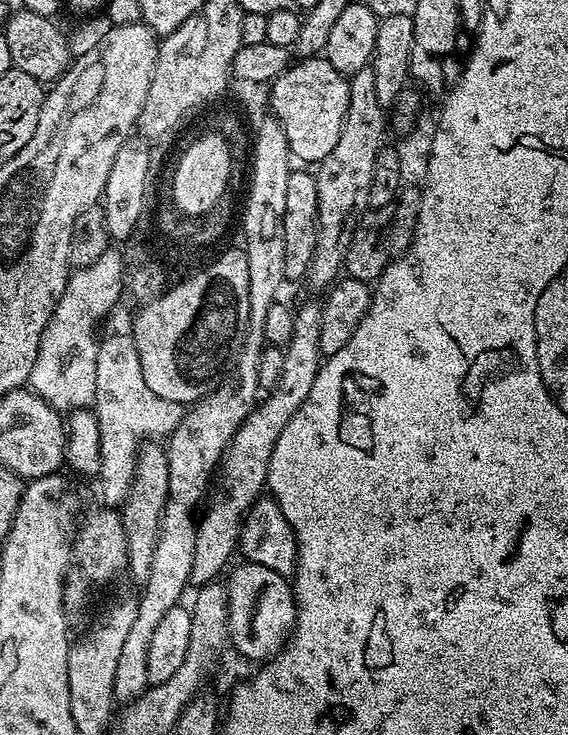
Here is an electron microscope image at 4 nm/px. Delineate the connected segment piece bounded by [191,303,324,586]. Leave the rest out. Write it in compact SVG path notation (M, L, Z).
M304 304L299 309L295 309L292 317L294 322L294 334L288 347L283 349L284 361L282 362L281 377L278 378L276 388L273 388L257 403L251 414L238 426L234 438L228 444L228 451L224 453L224 459L218 468L218 480L220 476L220 496L224 499L224 504L212 504L208 509L203 509L196 526L196 541L194 542L194 562L192 563L191 583L196 586L203 586L213 583L220 571L223 573L229 567L228 559L231 558L232 552L238 548L238 531L241 519L245 511L256 503L261 495L260 491L265 491L268 483L268 467L270 466L270 454L274 454L274 446L278 442L278 434L286 430L286 422L294 418L296 411L306 402L306 394L310 394L310 386L314 386L314 378L318 374L322 363L322 353L320 351L320 331L324 325L324 313L321 305Z

